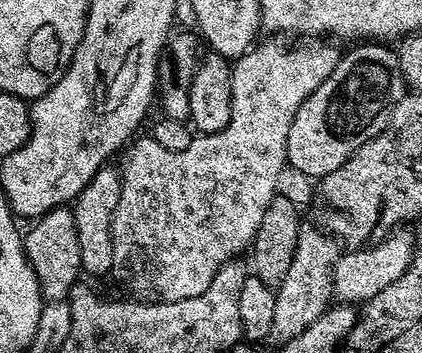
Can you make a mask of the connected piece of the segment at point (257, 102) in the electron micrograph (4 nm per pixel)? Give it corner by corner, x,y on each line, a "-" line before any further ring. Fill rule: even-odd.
270,38
267,44
259,43
257,46
251,47
249,52
245,52
243,56
239,56
237,60
233,61
230,69
230,77
232,78
232,118
228,122
228,126
224,126
224,130
219,132
207,132
205,134
195,135
194,141
191,144
186,144
182,149
177,152
174,148
165,148
158,140
153,140
152,137
146,136
143,140
135,139
129,145
128,151
125,153
126,165
121,165
120,171
122,174
122,185
120,186
120,206
116,206
116,214
112,218
112,258
114,259
114,266
112,269
113,275
118,275
118,280
127,288
131,297
137,298
142,302
149,302
151,304
167,304
168,302
180,302
184,298
196,298
196,294
204,294
204,290
208,290
208,286
212,286
212,278
216,278
216,270
220,270
220,266
224,266
229,260
241,257
242,251
249,249
254,242
254,235
260,226
260,218
264,218
264,210
268,210
268,206
273,202
276,193
279,191
278,179
282,176
282,171
287,171
288,165
286,163
286,151
288,150
288,126
292,126
292,118
296,118
296,110
300,110
300,106
308,99
311,94
324,82
324,78
328,78
328,74
332,74
332,70
337,66
340,59
340,51
338,52
339,45
331,42
326,38
306,38
301,42
294,42
298,44
277,44
277,39

